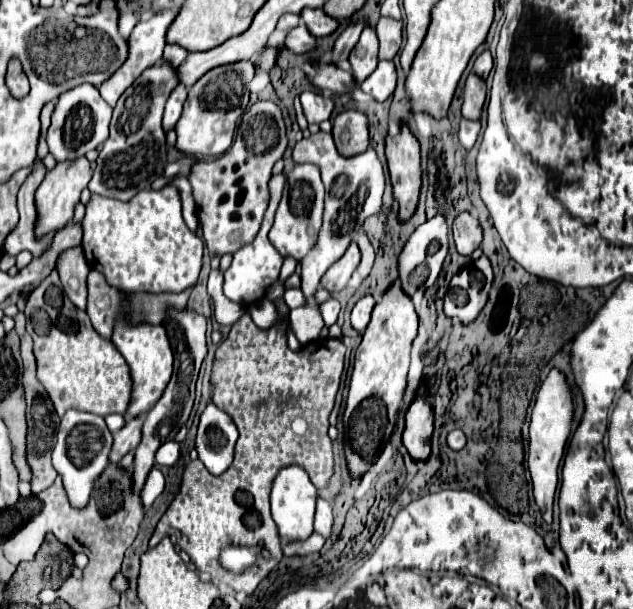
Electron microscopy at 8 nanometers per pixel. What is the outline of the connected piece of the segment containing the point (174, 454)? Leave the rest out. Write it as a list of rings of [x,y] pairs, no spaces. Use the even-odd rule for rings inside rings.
[[[175,440],[165,442],[157,452],[157,464],[173,466],[177,460],[179,460],[179,444]]]

